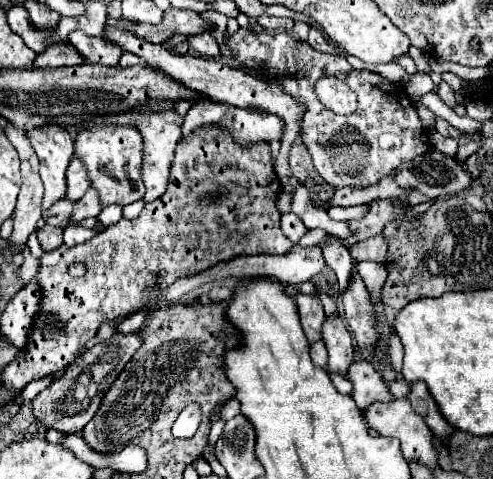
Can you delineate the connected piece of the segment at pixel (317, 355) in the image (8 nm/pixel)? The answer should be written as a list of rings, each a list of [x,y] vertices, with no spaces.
[[[323,339],[315,341],[315,345],[311,347],[311,359],[313,359],[313,363],[319,365],[319,367],[325,367],[325,365],[327,365],[327,349],[325,349]]]

